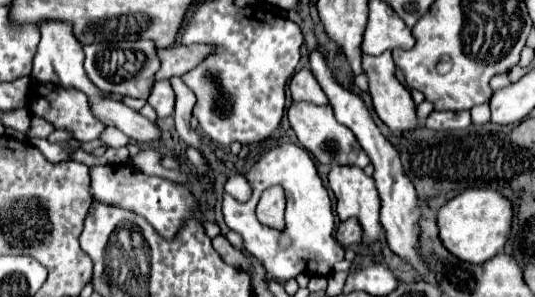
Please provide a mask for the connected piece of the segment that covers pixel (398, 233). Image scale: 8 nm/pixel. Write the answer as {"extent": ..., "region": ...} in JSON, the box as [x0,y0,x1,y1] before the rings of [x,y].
{"extent":[308,47,426,273],"region":[[[316,47],[312,53],[310,53],[310,61],[308,61],[308,69],[314,73],[314,77],[318,79],[320,87],[324,89],[324,93],[328,95],[330,99],[330,105],[334,109],[334,115],[336,119],[346,125],[358,139],[360,147],[366,151],[366,155],[370,157],[372,165],[374,165],[374,181],[376,181],[376,189],[380,193],[380,225],[384,227],[384,233],[386,233],[386,239],[388,239],[388,245],[390,249],[400,255],[402,259],[406,259],[408,263],[412,263],[420,273],[426,273],[424,265],[422,265],[422,259],[418,257],[418,249],[416,249],[416,223],[418,223],[418,217],[420,217],[420,207],[418,207],[418,197],[416,197],[416,191],[414,191],[414,185],[412,181],[404,175],[404,169],[402,169],[402,163],[400,163],[400,155],[398,151],[394,149],[394,145],[390,141],[386,141],[386,137],[380,133],[380,129],[376,127],[368,107],[364,105],[362,97],[344,89],[336,77],[334,77],[334,71],[328,67],[328,61],[326,61],[326,55],[322,51],[322,47]]]}

